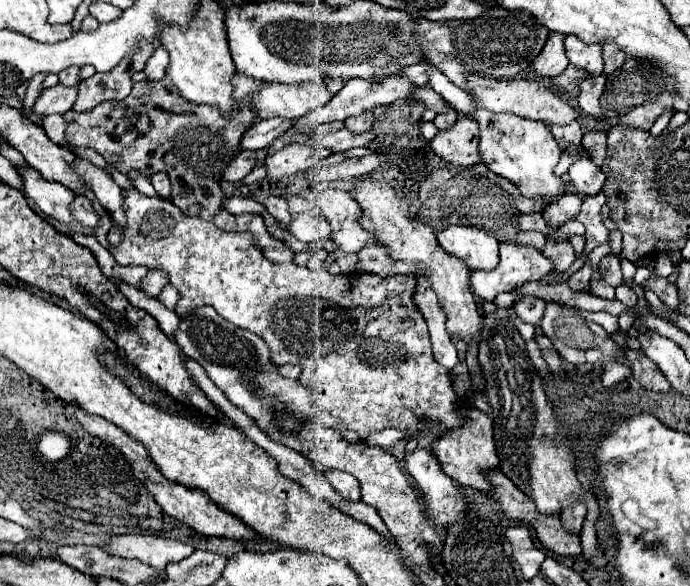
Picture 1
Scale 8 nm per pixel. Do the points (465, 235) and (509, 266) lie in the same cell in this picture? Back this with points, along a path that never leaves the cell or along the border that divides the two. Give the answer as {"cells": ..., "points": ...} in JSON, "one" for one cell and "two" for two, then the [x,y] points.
{"cells":"two","points":[[472,271],[491,271],[497,268],[500,262],[500,241]]}

